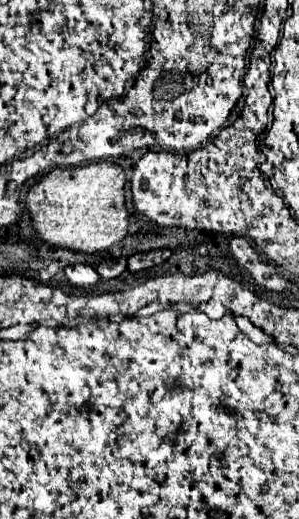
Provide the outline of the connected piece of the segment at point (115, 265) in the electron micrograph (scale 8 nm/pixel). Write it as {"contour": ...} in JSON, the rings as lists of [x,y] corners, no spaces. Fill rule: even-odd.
{"contour":[[[120,257],[120,259],[108,259],[104,263],[98,265],[98,275],[102,281],[108,281],[108,279],[114,279],[118,277],[122,271],[126,269],[126,259]]]}

